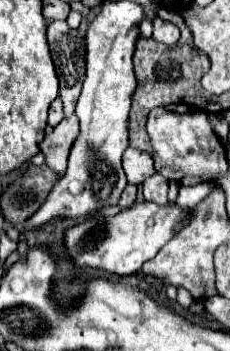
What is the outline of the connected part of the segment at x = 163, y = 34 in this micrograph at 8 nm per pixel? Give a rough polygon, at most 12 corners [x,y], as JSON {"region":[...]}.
{"region":[[156,17],[154,41],[174,45],[180,29],[174,23]]}

